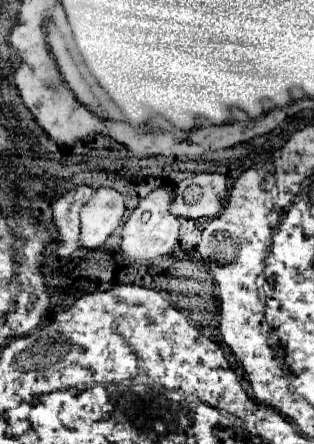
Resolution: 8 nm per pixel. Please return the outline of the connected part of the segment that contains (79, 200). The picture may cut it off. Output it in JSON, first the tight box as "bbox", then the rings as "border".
{"bbox":[54,185,94,257],"border":[[[78,185],[54,203],[54,223],[60,231],[58,257],[68,257],[80,241],[80,209],[94,195],[94,187]]]}

